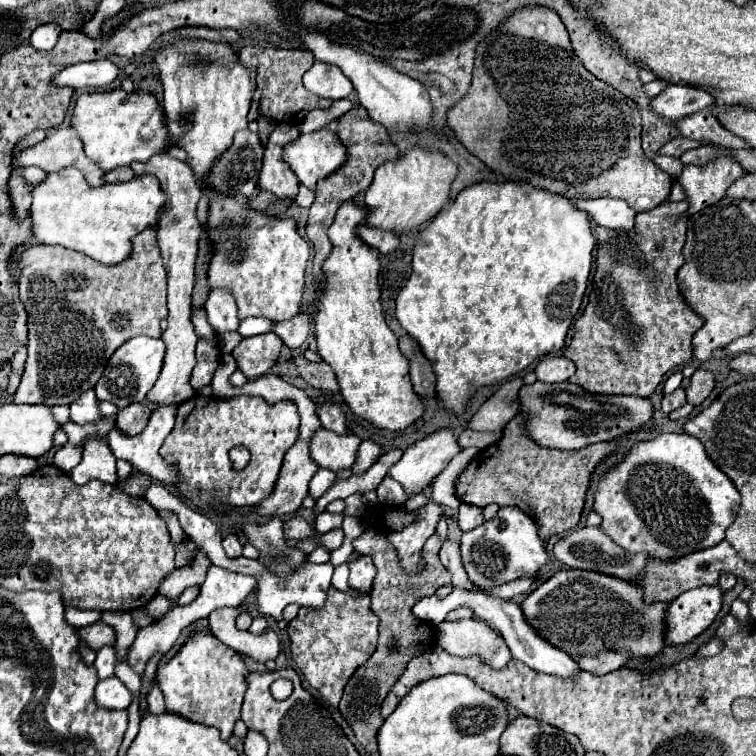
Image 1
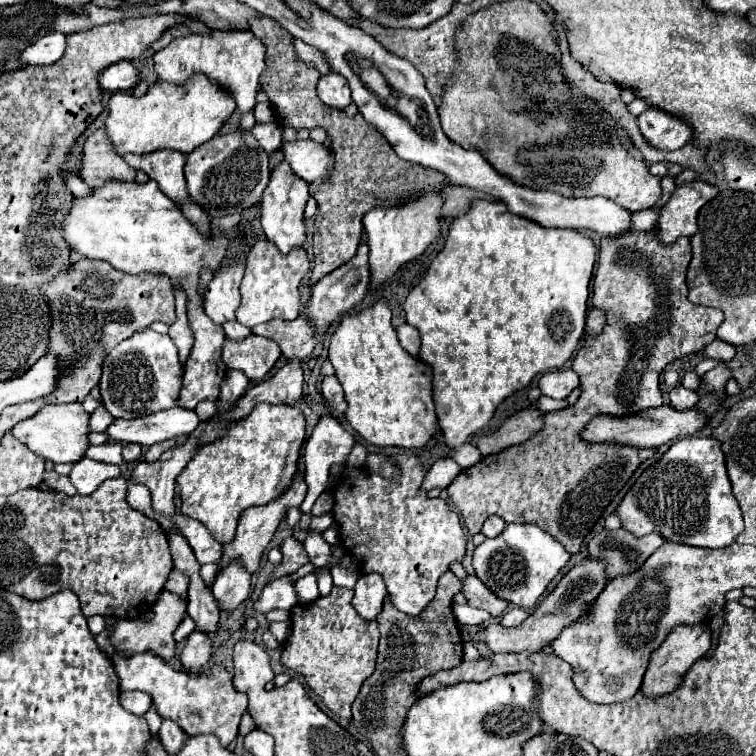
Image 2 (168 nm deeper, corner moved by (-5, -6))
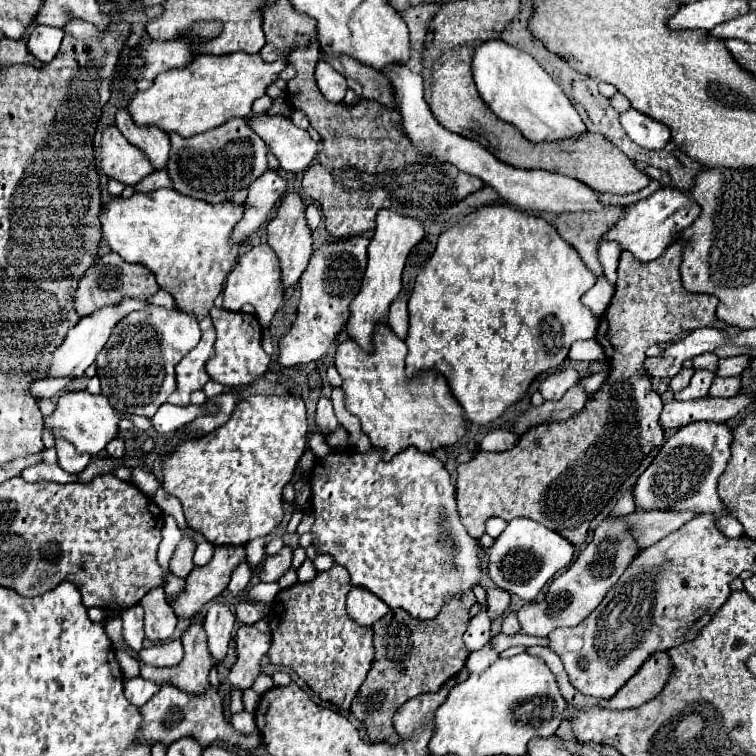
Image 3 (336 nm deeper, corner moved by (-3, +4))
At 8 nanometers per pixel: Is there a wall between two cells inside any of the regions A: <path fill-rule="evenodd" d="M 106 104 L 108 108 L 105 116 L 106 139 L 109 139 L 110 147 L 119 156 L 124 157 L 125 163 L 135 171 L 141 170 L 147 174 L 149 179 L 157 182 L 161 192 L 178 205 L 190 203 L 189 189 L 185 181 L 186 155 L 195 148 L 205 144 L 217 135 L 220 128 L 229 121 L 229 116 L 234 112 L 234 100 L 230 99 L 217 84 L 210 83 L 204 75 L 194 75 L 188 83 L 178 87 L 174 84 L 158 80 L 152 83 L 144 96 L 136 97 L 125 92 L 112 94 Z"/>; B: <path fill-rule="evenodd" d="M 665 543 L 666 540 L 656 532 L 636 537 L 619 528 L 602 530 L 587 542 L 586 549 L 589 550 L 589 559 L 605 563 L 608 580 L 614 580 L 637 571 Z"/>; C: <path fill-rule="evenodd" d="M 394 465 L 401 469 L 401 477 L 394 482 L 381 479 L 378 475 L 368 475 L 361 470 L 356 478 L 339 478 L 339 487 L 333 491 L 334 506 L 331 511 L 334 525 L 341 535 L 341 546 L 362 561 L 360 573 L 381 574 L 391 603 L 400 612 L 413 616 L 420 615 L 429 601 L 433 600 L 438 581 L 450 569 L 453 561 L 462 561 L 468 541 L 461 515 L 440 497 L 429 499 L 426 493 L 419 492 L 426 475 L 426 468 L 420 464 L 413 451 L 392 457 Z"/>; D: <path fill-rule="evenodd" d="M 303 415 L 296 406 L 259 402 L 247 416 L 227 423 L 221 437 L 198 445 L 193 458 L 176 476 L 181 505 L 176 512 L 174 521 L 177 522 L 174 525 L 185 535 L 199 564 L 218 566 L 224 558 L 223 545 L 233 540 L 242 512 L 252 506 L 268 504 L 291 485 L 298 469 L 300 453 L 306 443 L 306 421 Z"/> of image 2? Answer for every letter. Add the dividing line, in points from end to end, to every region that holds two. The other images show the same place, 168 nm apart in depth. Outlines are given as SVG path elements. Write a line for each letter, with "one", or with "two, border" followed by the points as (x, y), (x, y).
A: two, border (185, 155), (180, 151), (164, 148), (144, 155), (125, 154), (123, 156)
B: one
C: one
D: two, border (178, 510), (198, 519), (218, 541), (223, 543)

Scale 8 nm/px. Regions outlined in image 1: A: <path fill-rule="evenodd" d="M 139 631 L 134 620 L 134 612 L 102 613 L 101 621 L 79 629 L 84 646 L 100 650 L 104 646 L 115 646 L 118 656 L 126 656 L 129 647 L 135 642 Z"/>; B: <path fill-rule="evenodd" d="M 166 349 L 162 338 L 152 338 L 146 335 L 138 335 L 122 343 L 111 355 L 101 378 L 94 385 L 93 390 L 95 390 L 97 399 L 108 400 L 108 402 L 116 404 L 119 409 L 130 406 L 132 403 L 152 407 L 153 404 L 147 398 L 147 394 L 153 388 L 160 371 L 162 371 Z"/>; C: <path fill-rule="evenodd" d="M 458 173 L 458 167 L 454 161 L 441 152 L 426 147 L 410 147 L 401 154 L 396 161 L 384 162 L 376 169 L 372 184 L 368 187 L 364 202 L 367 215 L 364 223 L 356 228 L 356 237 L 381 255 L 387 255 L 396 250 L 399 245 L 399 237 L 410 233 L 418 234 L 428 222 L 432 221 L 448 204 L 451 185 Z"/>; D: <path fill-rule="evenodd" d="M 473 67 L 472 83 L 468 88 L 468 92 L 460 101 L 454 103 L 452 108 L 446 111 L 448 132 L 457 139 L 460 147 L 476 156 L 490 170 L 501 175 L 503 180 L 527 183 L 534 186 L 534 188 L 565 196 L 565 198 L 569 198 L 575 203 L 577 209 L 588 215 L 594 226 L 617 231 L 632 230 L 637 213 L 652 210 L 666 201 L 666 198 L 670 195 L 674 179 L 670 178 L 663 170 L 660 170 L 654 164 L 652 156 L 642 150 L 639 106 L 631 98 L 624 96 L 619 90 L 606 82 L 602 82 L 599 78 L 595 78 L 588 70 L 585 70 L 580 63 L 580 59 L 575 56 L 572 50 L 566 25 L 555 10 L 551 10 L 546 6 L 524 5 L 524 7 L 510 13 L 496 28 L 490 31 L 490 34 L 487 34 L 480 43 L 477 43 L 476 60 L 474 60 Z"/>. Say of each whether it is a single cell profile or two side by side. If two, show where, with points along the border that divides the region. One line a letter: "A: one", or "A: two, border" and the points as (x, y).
A: two, border (101, 621), (105, 621), (115, 632), (115, 645)
B: one
C: two, border (364, 223), (382, 229), (399, 236)
D: two, border (574, 202), (578, 198), (619, 197), (636, 213)

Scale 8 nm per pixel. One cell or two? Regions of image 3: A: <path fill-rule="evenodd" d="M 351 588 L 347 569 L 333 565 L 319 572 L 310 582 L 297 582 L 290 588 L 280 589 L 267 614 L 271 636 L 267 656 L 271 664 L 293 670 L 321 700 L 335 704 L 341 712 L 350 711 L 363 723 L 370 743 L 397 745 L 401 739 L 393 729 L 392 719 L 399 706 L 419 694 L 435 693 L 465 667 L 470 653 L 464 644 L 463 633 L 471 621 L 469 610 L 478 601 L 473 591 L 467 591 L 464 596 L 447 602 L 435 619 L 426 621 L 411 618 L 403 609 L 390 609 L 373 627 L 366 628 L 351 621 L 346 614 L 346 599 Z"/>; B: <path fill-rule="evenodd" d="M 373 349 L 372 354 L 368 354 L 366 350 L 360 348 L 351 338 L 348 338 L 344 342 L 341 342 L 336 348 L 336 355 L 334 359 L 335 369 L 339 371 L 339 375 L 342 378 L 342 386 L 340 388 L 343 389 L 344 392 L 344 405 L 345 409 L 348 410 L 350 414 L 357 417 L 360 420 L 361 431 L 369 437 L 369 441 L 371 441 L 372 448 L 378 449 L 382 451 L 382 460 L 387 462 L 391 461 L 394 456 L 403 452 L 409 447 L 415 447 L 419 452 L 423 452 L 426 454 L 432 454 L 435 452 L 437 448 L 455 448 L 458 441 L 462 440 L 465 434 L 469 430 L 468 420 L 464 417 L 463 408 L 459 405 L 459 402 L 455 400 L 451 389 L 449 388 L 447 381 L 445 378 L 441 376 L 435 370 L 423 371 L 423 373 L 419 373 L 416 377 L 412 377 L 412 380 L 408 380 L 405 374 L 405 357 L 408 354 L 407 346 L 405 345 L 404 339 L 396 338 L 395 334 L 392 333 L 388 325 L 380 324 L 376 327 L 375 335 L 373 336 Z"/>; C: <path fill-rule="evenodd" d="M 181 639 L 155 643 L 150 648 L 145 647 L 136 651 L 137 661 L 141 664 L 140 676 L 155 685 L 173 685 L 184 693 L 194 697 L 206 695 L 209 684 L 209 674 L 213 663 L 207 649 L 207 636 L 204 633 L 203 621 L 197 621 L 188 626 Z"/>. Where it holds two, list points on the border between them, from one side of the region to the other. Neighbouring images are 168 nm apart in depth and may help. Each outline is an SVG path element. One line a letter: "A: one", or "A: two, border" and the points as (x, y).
A: two, border (372, 627), (374, 652), (372, 662), (351, 701), (350, 710)
B: one
C: two, border (180, 639), (183, 655), (174, 665), (141, 664)

